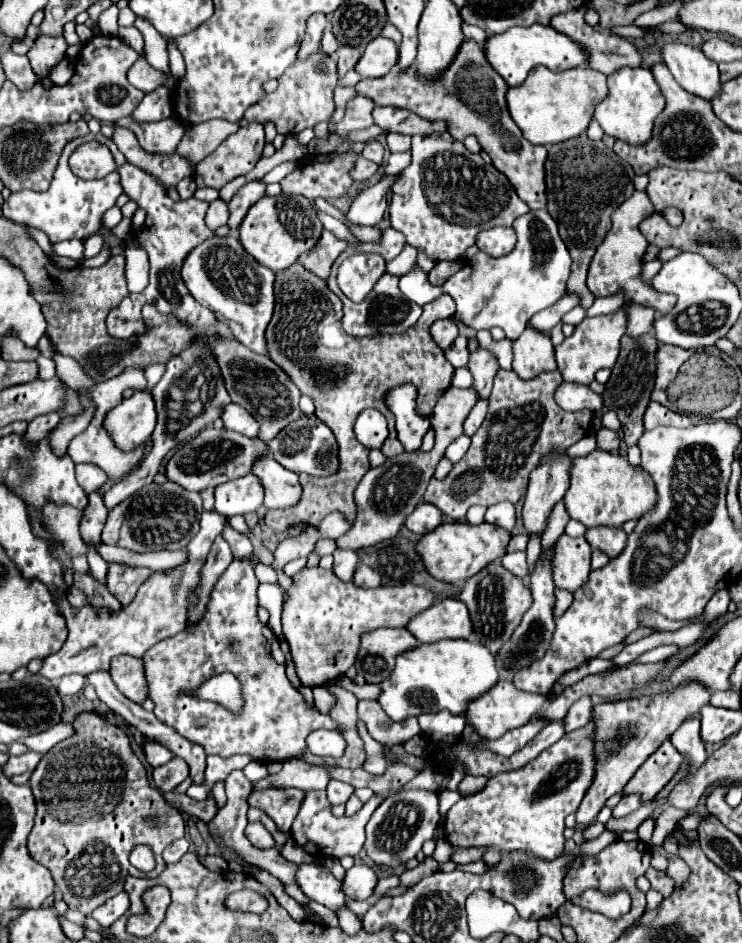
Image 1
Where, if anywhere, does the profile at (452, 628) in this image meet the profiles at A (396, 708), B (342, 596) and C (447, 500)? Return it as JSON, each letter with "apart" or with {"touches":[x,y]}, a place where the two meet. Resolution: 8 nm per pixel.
{"A":{"touches":[446,638]},"B":{"touches":[419,613]},"C":"apart"}

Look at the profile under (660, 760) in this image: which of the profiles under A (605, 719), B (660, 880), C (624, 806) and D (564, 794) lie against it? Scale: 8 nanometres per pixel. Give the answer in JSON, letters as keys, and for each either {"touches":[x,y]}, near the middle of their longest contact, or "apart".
{"A":{"touches":[644,762]},"B":"apart","C":{"touches":[634,793]},"D":"apart"}

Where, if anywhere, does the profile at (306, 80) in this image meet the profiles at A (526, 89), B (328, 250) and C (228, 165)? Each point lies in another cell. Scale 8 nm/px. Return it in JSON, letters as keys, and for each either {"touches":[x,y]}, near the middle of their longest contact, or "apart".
{"A":"apart","B":"apart","C":{"touches":[257,122]}}

